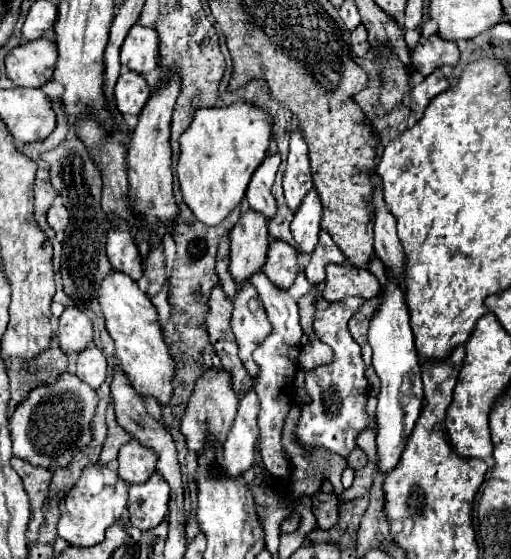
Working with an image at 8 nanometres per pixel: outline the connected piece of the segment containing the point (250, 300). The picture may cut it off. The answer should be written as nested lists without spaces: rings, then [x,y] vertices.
[[[250,283],[240,285],[236,297],[232,299],[234,313],[232,313],[232,331],[238,343],[238,355],[252,379],[258,377],[258,365],[252,359],[252,351],[268,337],[272,329],[266,317],[266,311],[256,295],[256,289]]]

